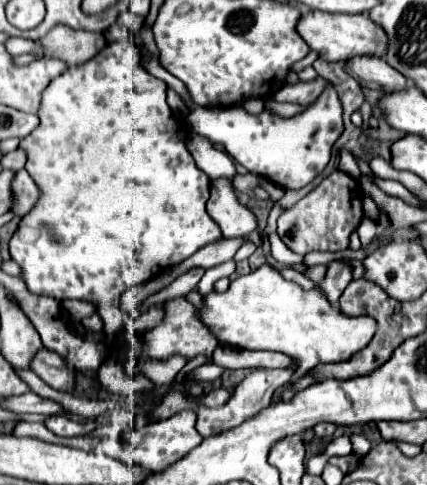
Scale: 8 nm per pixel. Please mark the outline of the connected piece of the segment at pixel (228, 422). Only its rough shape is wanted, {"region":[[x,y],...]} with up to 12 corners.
{"region":[[252,371],[218,409],[198,405],[196,429],[210,437],[268,407],[296,371]]}

